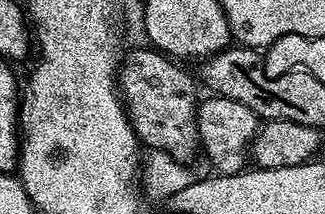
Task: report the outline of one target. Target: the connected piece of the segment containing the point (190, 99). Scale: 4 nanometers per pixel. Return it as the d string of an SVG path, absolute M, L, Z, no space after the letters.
M144 46L145 48L133 48L124 53L123 59L119 64L119 88L123 93L124 103L127 105L127 111L129 113L130 121L133 125L134 132L137 133L138 141L142 145L146 144L146 149L155 151L155 152L165 152L168 156L175 157L176 160L182 162L192 161L193 155L198 155L199 152L199 141L197 139L197 105L199 103L199 95L197 96L197 84L198 81L195 79L193 81L193 76L185 68L180 68L178 61L172 56L166 56L164 52L158 52L156 48L152 46Z

